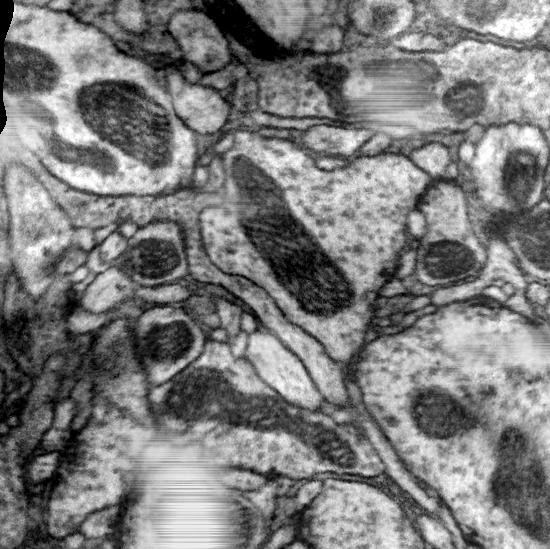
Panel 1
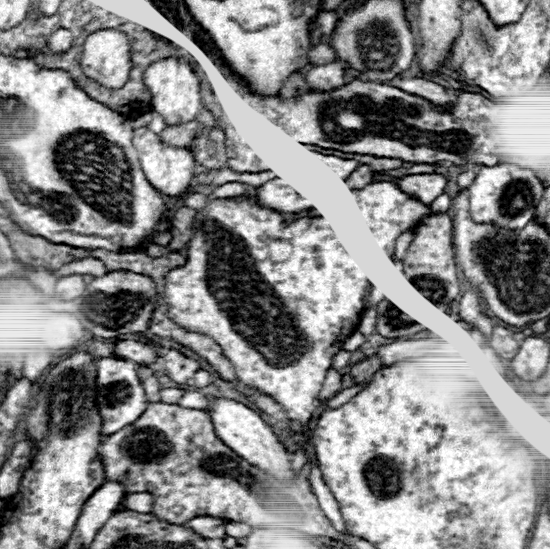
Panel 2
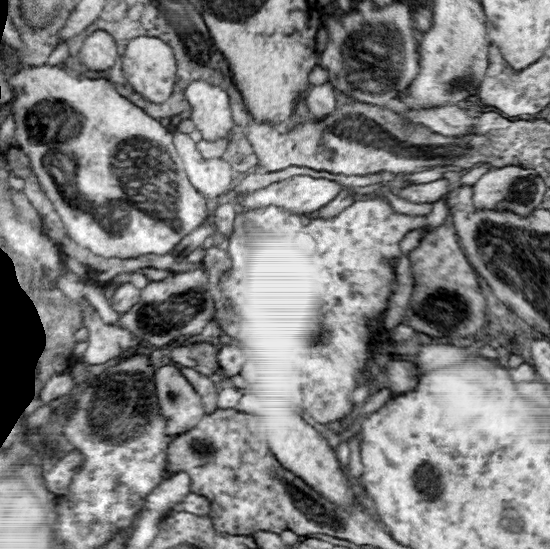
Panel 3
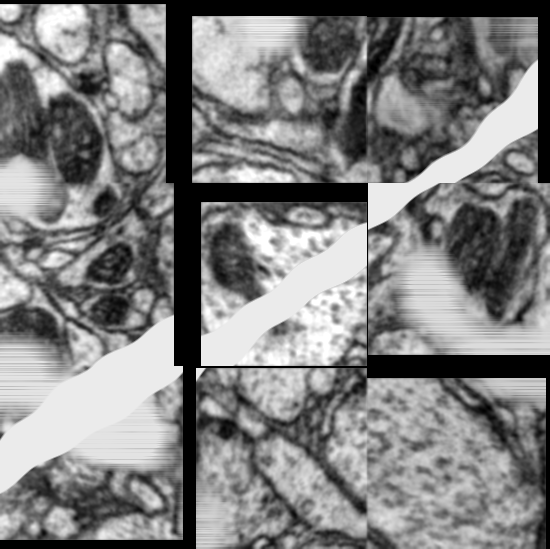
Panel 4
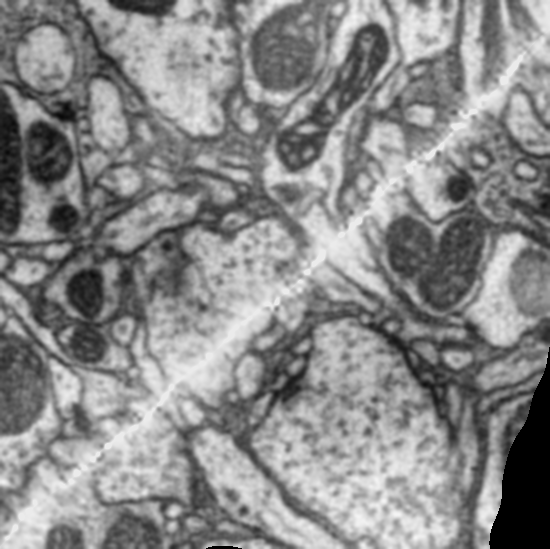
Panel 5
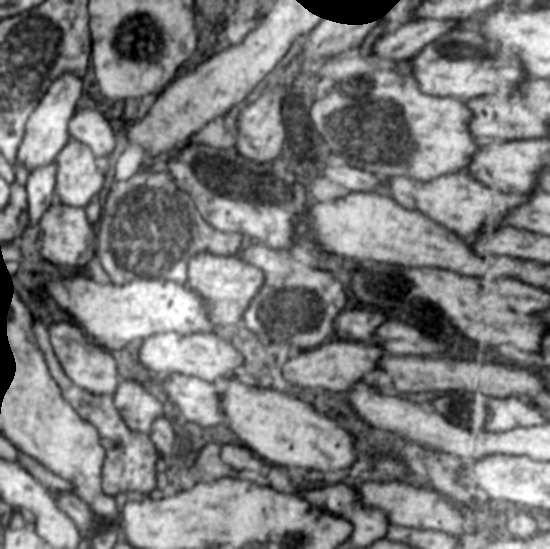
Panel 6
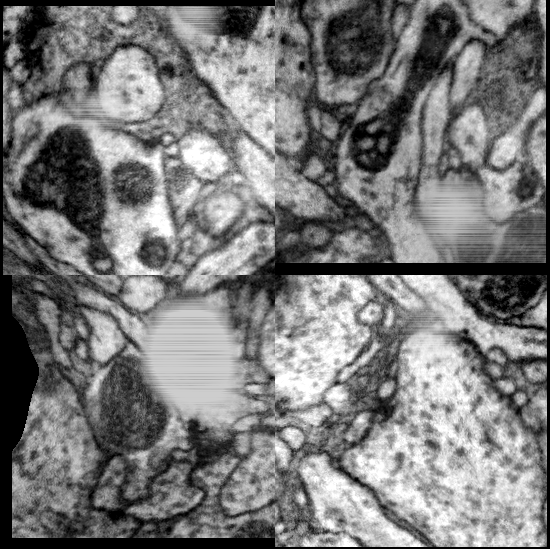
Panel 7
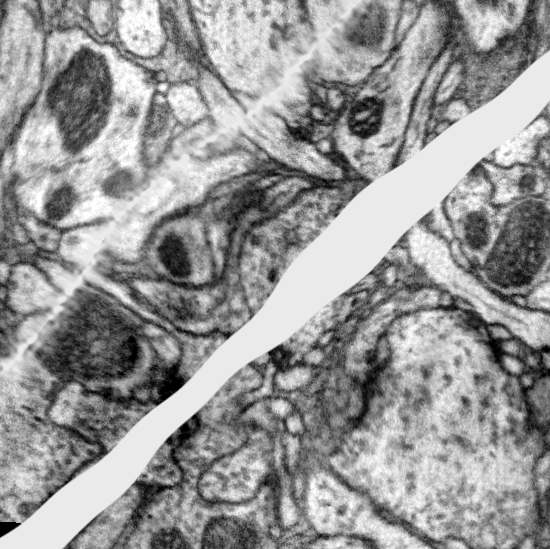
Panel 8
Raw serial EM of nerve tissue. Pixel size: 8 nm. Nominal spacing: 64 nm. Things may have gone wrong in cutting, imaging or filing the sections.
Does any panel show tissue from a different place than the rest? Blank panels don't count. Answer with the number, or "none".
6

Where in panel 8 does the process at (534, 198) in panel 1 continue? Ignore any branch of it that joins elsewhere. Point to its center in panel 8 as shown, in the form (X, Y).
(509, 185)

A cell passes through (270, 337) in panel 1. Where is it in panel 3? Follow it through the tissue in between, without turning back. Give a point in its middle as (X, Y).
(296, 446)

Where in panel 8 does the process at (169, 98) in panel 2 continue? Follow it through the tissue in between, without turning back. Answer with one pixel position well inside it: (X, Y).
(188, 106)

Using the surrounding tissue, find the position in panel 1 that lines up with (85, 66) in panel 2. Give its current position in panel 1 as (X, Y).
(110, 20)

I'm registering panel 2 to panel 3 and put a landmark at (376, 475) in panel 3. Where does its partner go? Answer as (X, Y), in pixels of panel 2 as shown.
(331, 470)

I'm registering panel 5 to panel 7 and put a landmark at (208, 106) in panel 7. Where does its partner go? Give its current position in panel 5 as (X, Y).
(117, 82)

